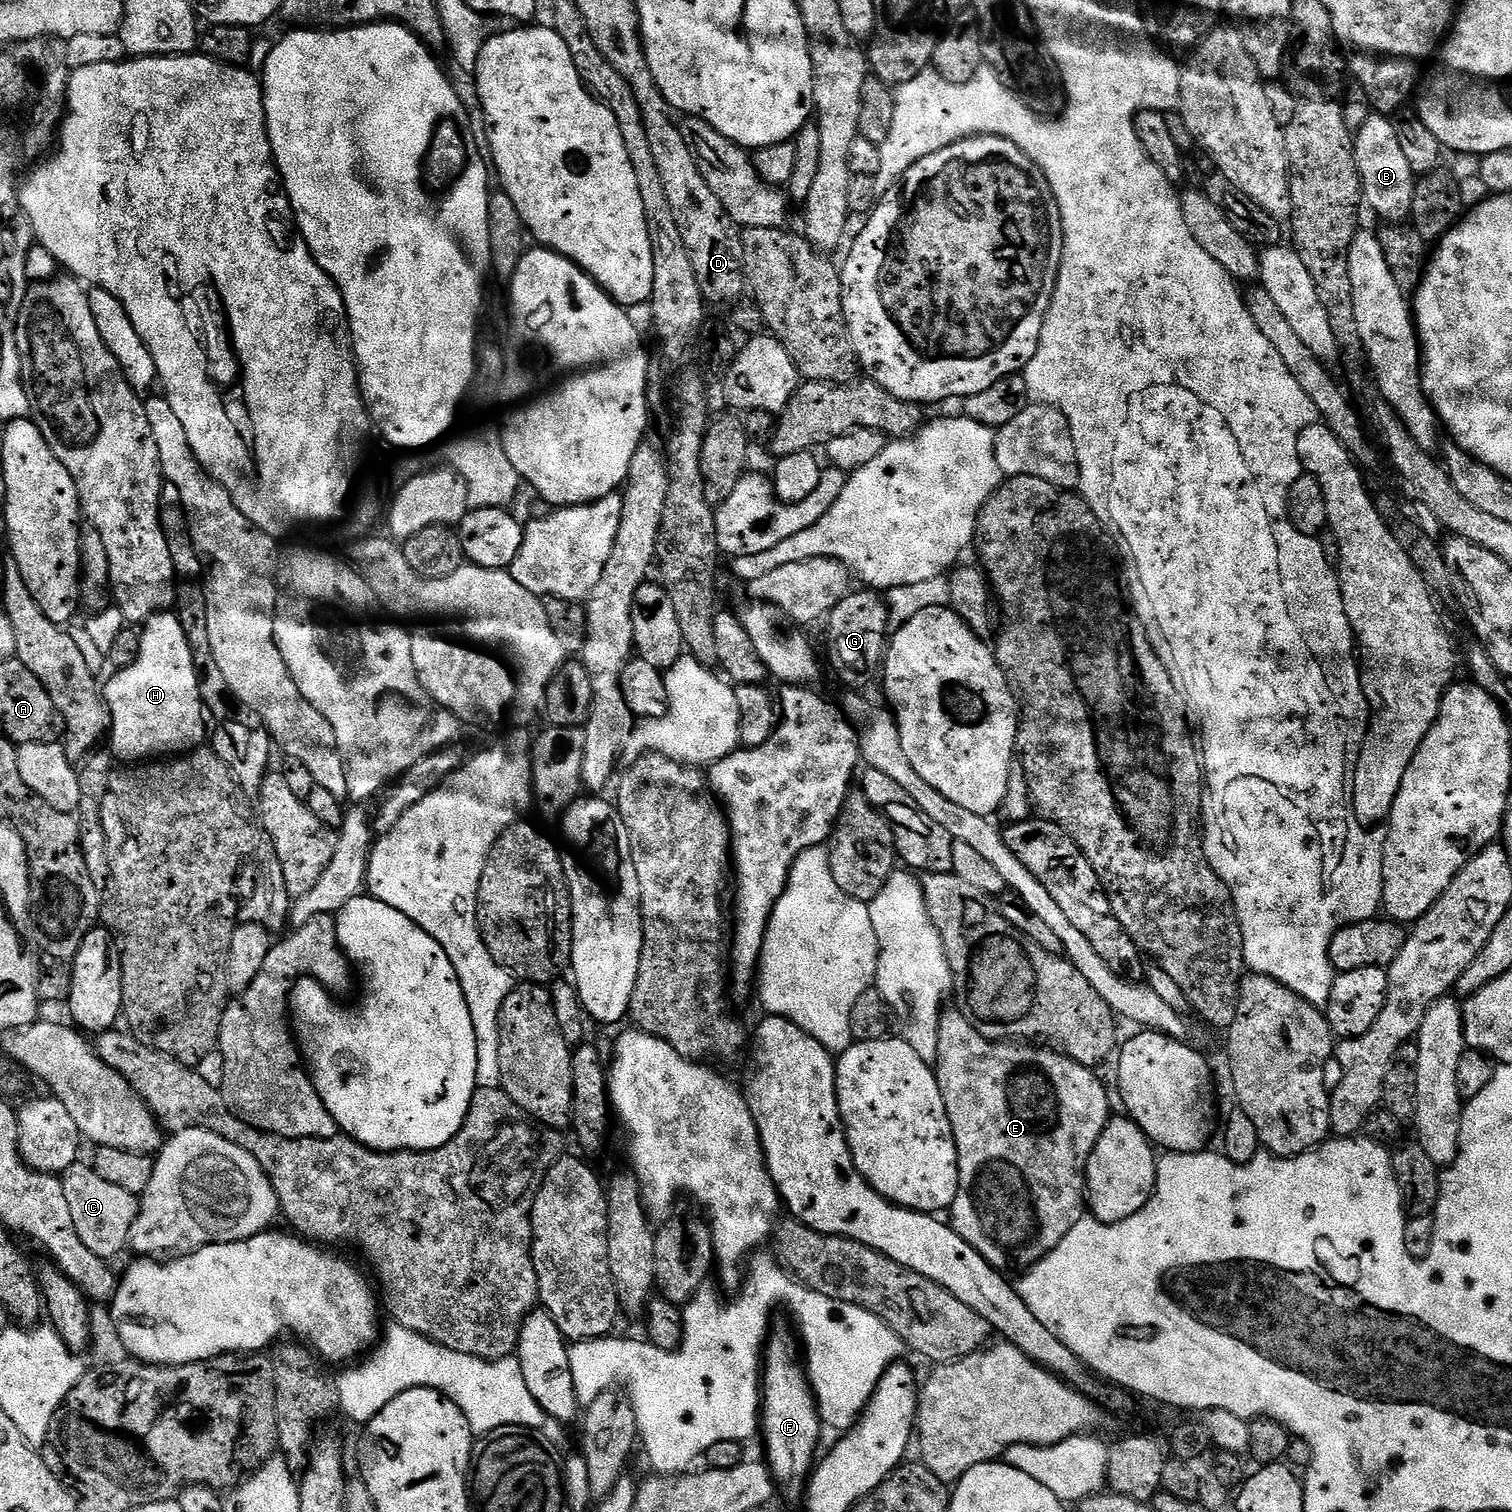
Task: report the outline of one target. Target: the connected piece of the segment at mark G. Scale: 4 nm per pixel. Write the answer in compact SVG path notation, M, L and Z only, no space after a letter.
M876 590L859 591L849 591L842 602L838 602L838 606L828 613L823 625L824 656L833 674L848 690L864 690L875 676L877 679L886 655L886 639L890 634L886 605L881 593Z

